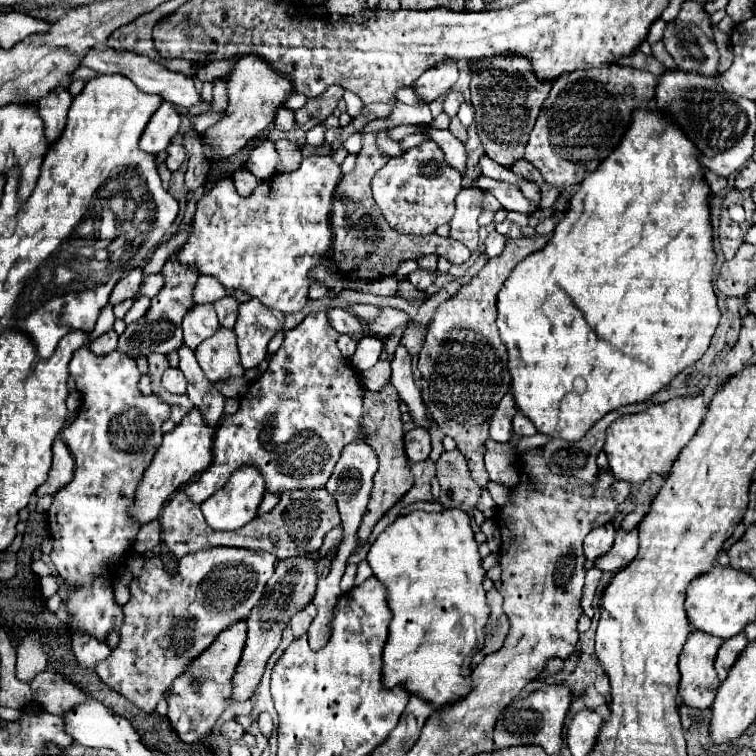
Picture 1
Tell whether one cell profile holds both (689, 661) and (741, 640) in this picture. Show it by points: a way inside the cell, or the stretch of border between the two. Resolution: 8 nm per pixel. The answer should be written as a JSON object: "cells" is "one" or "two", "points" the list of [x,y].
{"cells":"two","points":[[720,682],[720,679],[718,678],[714,666],[714,662],[717,653],[721,648],[721,645],[723,645],[724,643],[724,640]]}

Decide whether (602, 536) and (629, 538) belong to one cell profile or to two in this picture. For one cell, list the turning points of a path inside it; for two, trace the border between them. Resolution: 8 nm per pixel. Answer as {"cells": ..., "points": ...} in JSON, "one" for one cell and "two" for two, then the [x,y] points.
{"cells":"two","points":[[593,565],[597,559],[600,559],[600,556],[606,555],[606,552],[610,551],[610,548],[613,546],[615,540],[617,527]]}

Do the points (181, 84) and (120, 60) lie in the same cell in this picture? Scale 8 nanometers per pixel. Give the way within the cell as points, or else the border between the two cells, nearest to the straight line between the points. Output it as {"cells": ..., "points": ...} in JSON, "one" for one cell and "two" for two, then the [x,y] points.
{"cells":"one","points":[[151,73]]}

